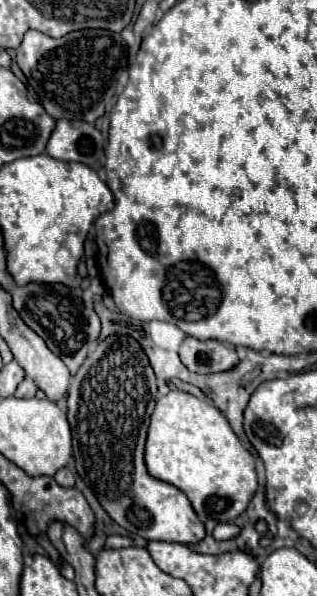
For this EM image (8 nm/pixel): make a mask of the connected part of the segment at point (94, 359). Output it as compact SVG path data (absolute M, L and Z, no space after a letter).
M111 334L101 340L71 378L67 396L77 472L91 486L105 512L131 536L165 542L199 542L205 536L205 528L189 498L177 486L153 478L143 460L155 400L155 372L141 344L129 334Z

